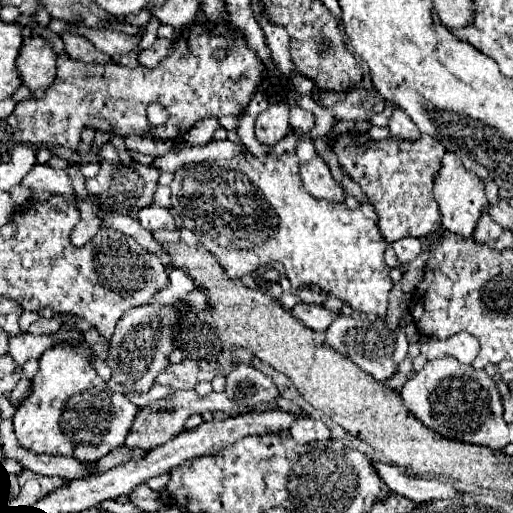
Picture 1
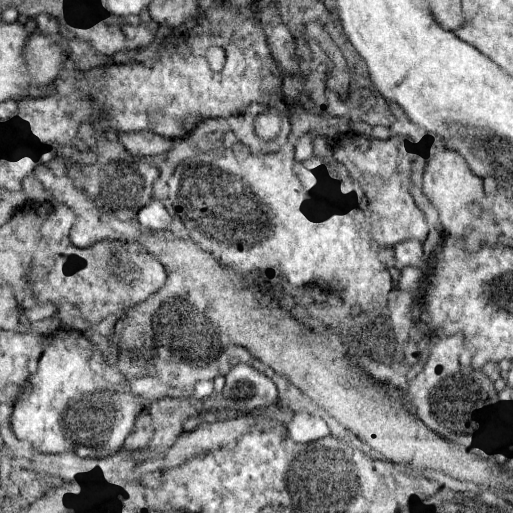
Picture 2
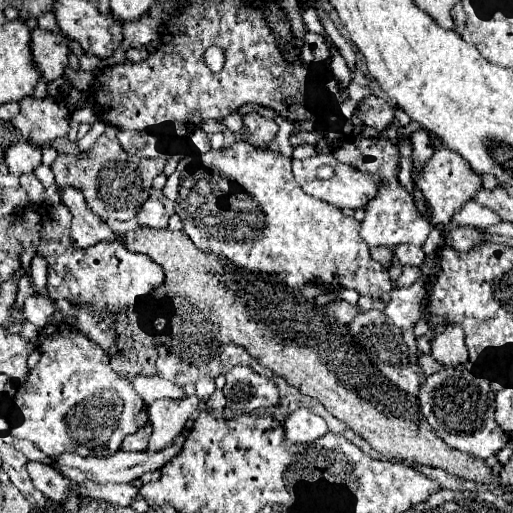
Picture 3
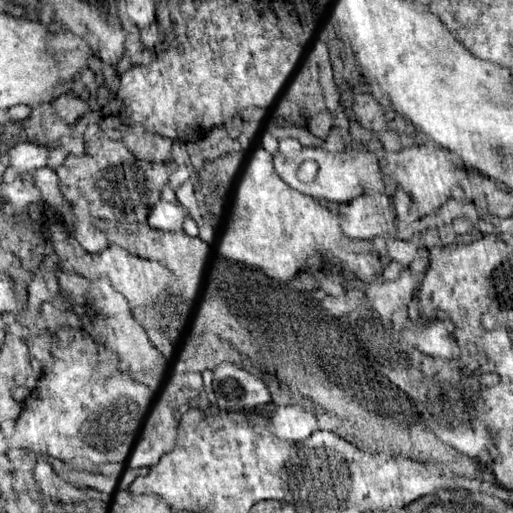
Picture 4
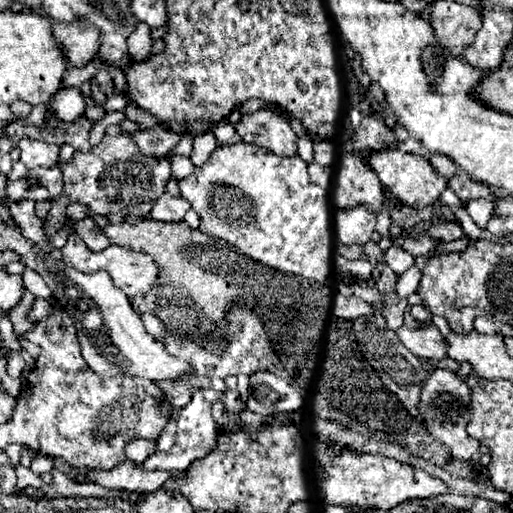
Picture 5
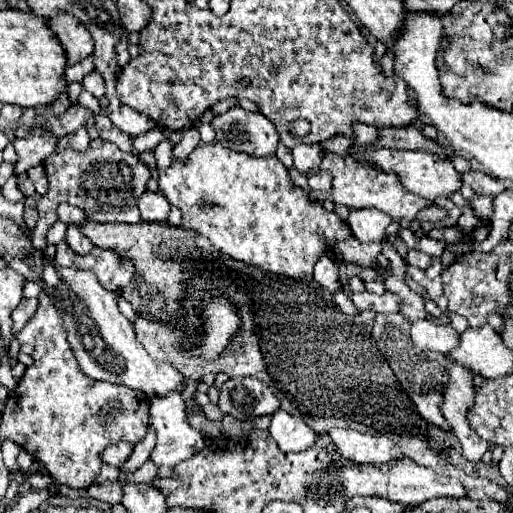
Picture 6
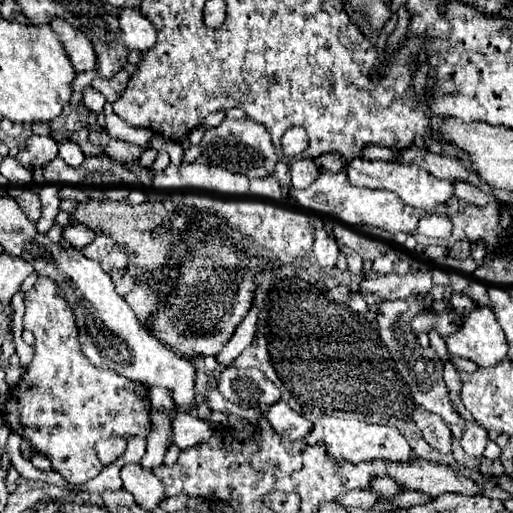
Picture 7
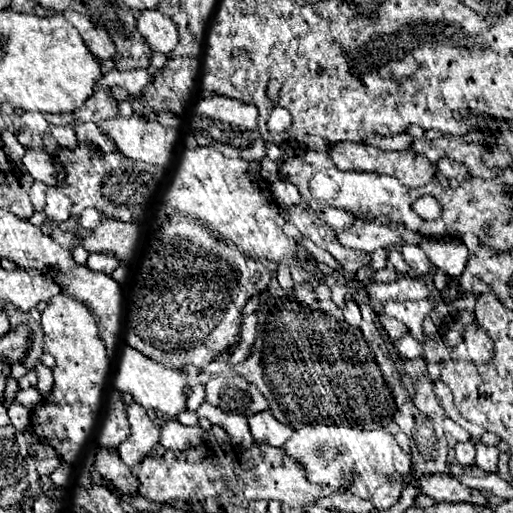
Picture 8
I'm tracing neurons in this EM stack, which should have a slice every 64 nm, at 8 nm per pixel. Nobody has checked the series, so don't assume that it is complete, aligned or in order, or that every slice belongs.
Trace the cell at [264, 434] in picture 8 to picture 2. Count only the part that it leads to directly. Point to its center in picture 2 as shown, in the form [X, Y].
[304, 428]

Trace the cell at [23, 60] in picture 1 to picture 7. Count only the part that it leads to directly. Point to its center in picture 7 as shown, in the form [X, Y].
[82, 57]

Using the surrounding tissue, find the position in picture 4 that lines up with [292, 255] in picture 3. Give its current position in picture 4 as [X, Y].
[276, 249]

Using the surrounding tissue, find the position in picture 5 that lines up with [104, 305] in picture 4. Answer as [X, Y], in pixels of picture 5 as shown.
[99, 299]

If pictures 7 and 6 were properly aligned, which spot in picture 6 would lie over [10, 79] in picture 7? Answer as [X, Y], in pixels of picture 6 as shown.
[12, 67]

